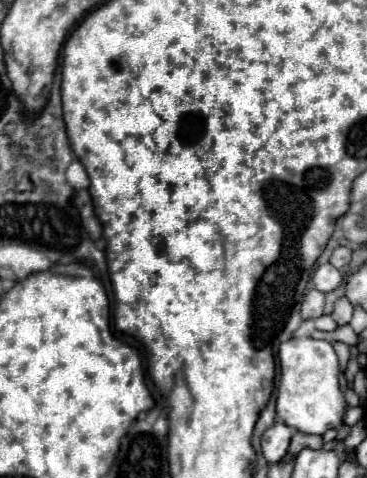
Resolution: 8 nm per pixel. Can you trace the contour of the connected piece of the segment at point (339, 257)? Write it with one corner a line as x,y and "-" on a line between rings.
337,246
335,250
333,250
333,254
331,254
331,258
329,258
329,262
335,266
335,268
345,268
347,264
349,264
349,260
351,260
351,250
349,248
345,248
345,246

